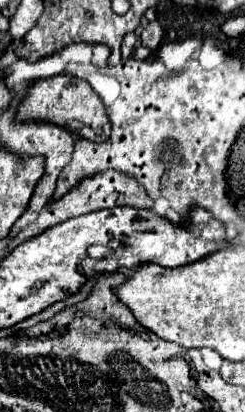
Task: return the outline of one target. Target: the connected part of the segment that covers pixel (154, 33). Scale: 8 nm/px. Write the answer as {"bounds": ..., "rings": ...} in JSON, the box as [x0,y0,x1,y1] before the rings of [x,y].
{"bounds":[141,21,163,51],"rings":[[[157,21],[149,23],[143,33],[141,33],[141,43],[145,47],[149,47],[151,51],[157,51],[159,45],[161,45],[161,37],[163,37],[163,31],[161,31],[161,25]]]}

